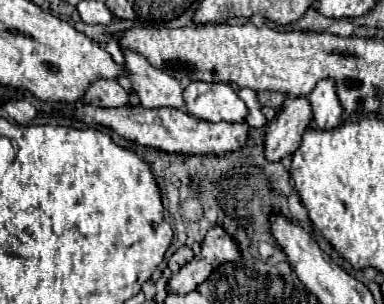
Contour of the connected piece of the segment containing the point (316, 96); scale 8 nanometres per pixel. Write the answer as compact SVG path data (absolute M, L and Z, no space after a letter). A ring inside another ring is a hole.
M322 79L312 93L308 95L312 111L314 111L314 123L320 129L332 129L340 123L342 119L342 105L336 93L336 83L334 79Z

